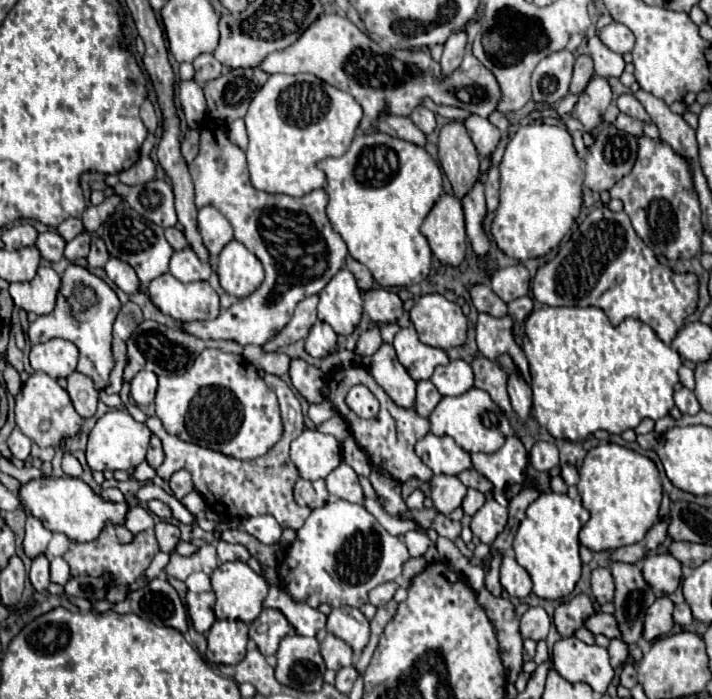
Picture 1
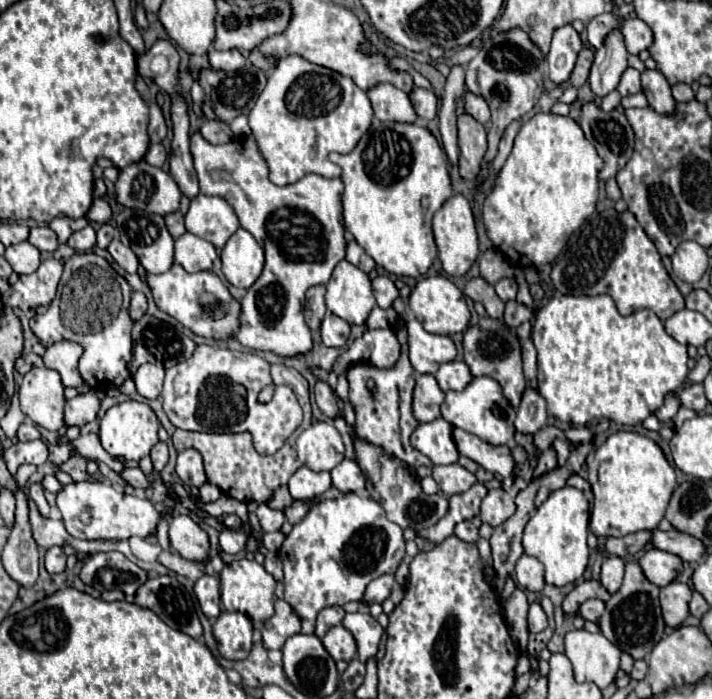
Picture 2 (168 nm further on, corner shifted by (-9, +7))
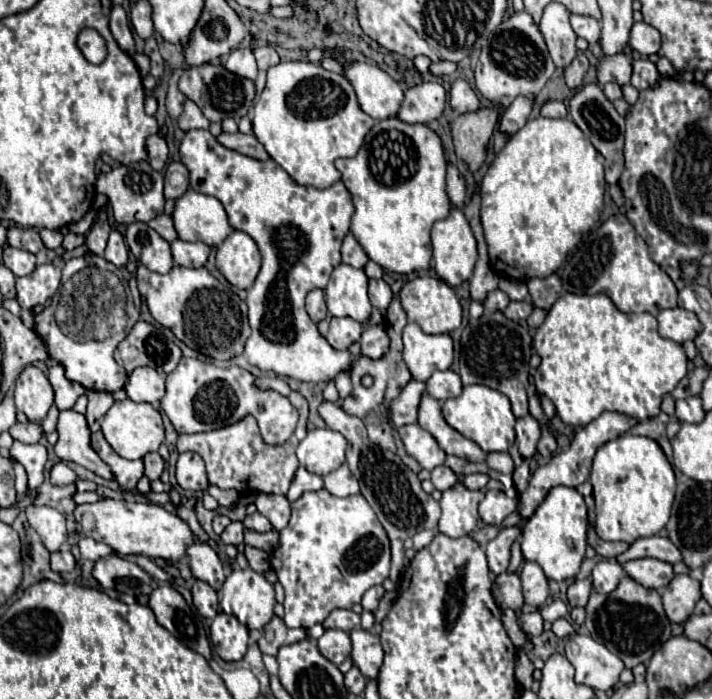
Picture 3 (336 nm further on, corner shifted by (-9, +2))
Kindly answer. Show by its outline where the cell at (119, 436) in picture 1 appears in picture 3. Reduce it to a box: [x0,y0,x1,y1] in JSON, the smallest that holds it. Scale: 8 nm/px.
[102,398,164,460]

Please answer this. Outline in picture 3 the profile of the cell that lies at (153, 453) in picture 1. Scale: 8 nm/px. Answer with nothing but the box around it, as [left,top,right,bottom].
[144,452,164,480]

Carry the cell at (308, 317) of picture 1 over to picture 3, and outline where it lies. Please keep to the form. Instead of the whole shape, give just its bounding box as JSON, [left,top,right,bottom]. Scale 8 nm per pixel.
[306,290,326,322]

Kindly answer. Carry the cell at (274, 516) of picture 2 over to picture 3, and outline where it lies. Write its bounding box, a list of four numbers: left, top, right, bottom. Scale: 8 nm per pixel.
[244,512,272,532]

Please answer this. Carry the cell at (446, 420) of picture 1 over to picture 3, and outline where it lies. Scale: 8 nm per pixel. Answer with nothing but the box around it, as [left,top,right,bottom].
[442,384,516,452]

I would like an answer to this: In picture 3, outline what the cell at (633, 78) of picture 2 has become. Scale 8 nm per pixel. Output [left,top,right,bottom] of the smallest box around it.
[598,54,632,86]

